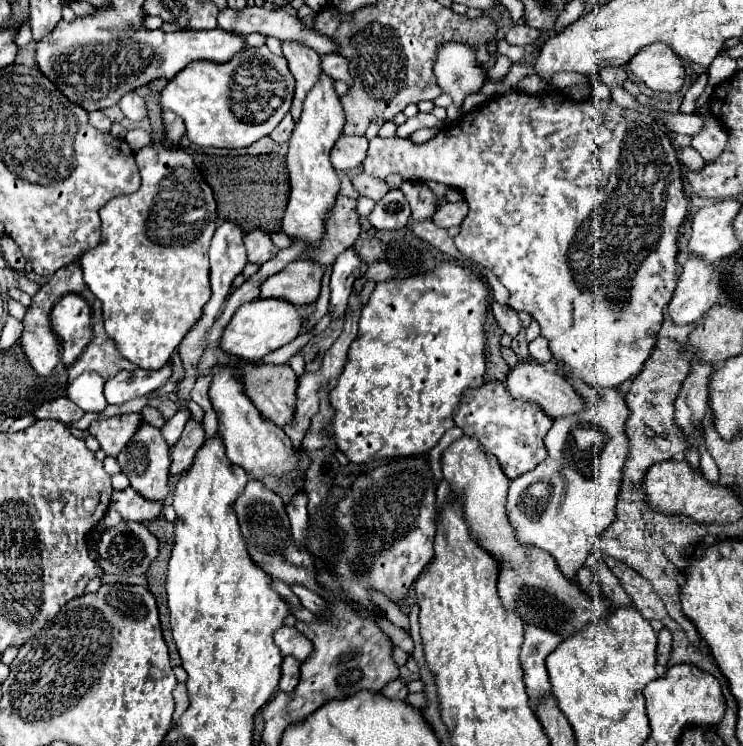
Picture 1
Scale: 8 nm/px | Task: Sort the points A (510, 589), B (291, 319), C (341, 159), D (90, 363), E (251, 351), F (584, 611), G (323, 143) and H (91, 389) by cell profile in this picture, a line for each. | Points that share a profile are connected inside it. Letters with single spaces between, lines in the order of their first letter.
A F
B E
C
D
G
H

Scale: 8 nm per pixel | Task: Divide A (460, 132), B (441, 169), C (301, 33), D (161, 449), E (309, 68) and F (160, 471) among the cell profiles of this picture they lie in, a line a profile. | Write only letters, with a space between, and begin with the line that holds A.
A B
C
D F
E

